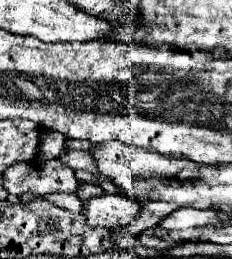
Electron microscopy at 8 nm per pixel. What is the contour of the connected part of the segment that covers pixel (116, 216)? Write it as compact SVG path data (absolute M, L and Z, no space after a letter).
M123 193L93 197L83 205L83 215L87 217L87 223L91 227L105 227L105 229L129 225L139 215L139 211L141 203Z

